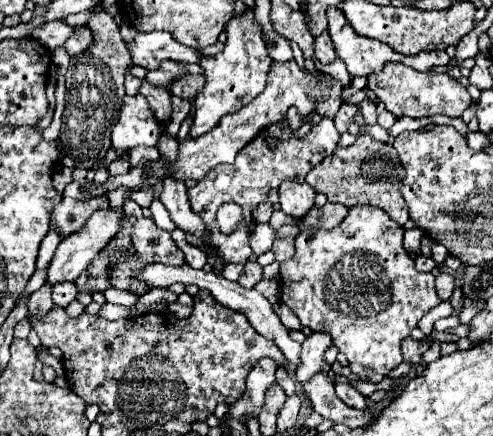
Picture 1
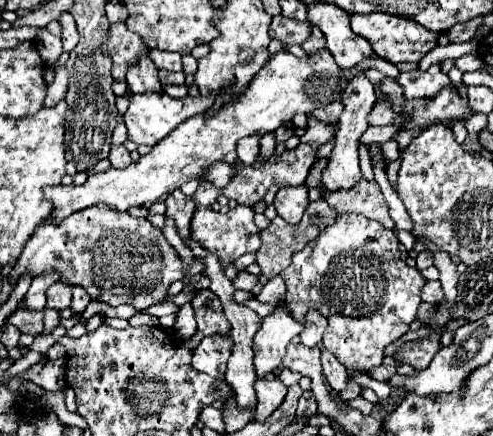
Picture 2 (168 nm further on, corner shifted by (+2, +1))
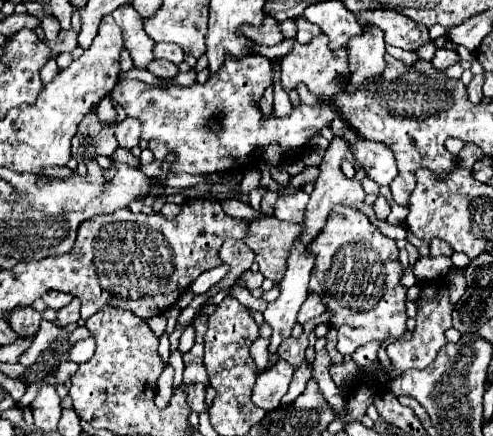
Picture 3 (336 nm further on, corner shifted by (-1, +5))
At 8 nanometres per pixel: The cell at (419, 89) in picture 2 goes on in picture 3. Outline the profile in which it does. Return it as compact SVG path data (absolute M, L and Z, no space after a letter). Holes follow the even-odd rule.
M438 49L432 61L432 65L456 65L456 63L458 63L458 53L448 49Z

